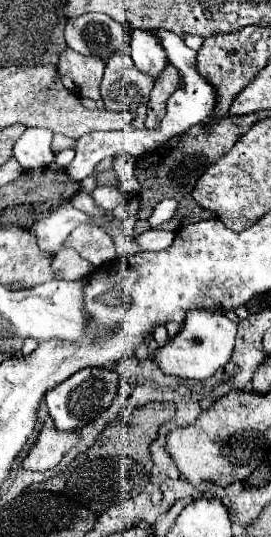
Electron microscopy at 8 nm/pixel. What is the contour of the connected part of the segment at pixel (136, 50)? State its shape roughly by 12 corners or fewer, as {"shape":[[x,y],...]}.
{"shape":[[133,28],[131,56],[141,72],[157,78],[167,64],[161,40]]}

